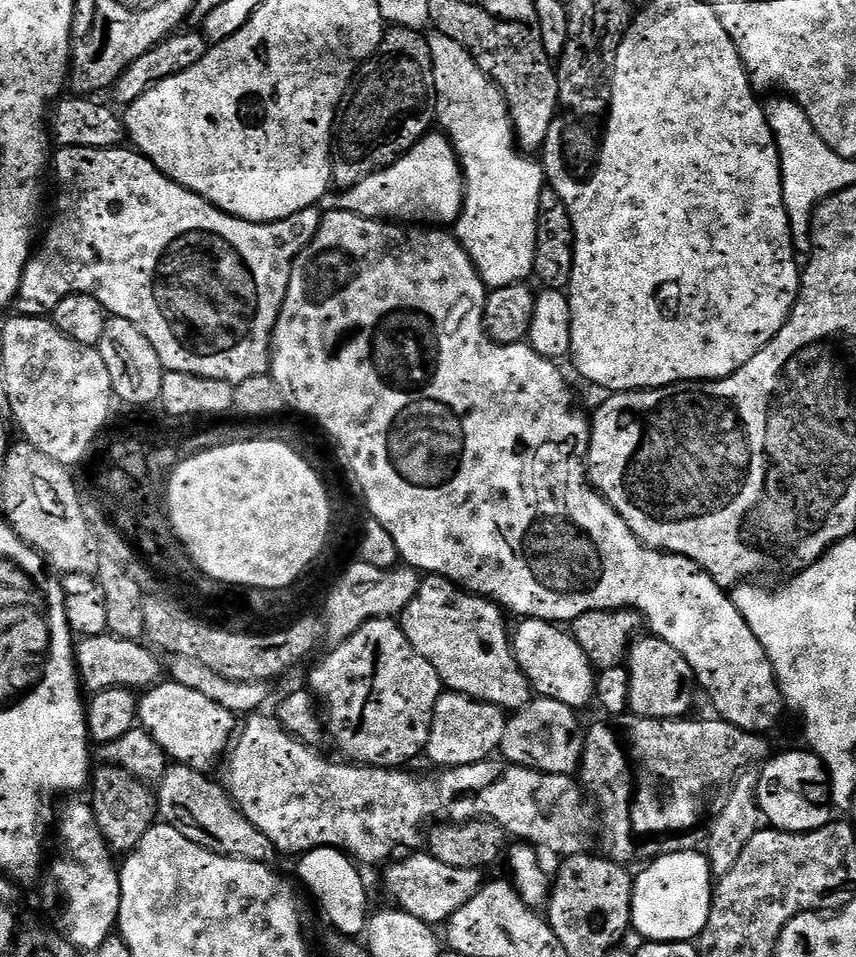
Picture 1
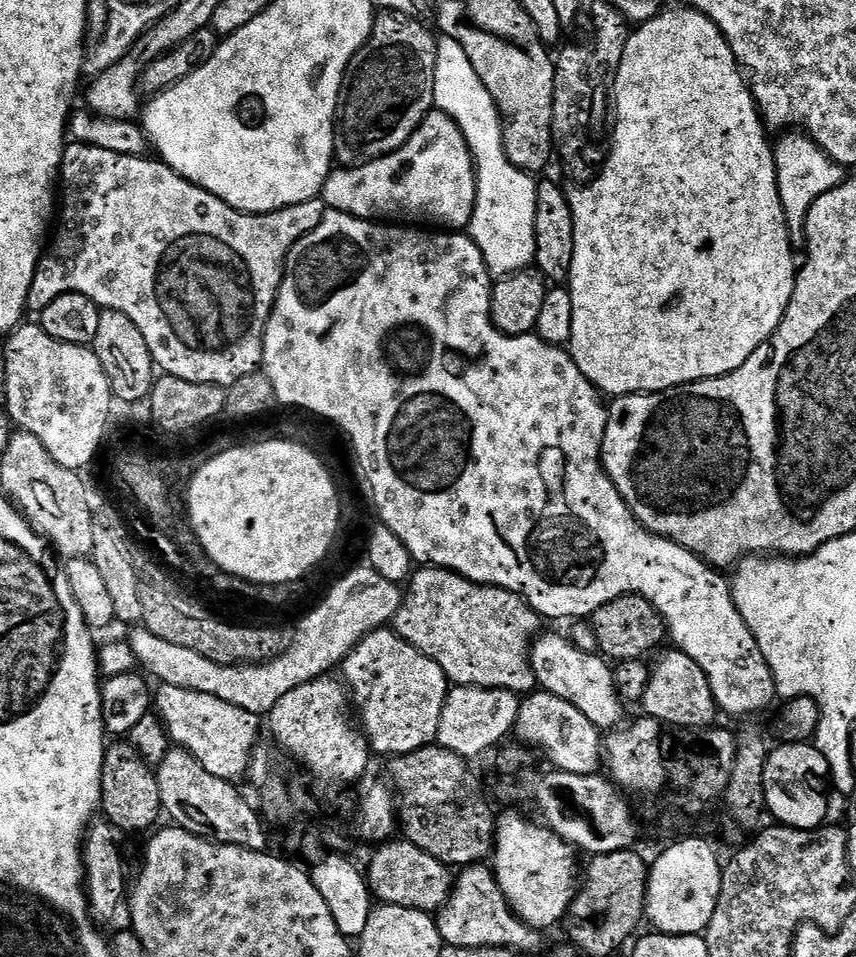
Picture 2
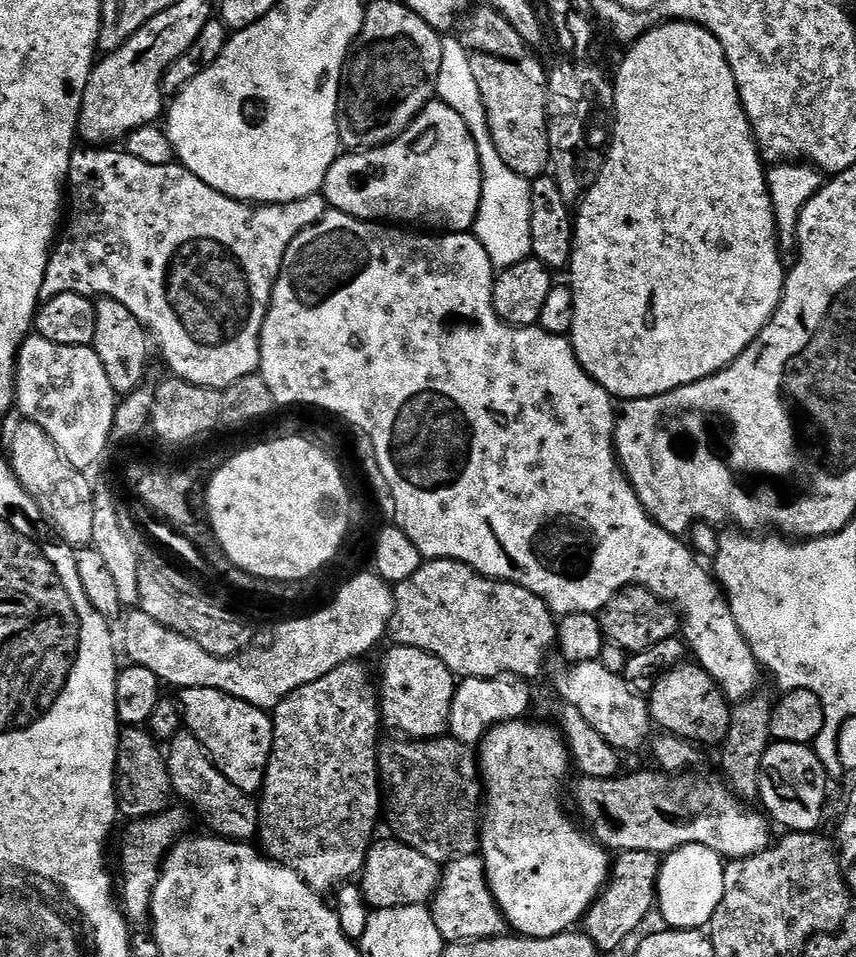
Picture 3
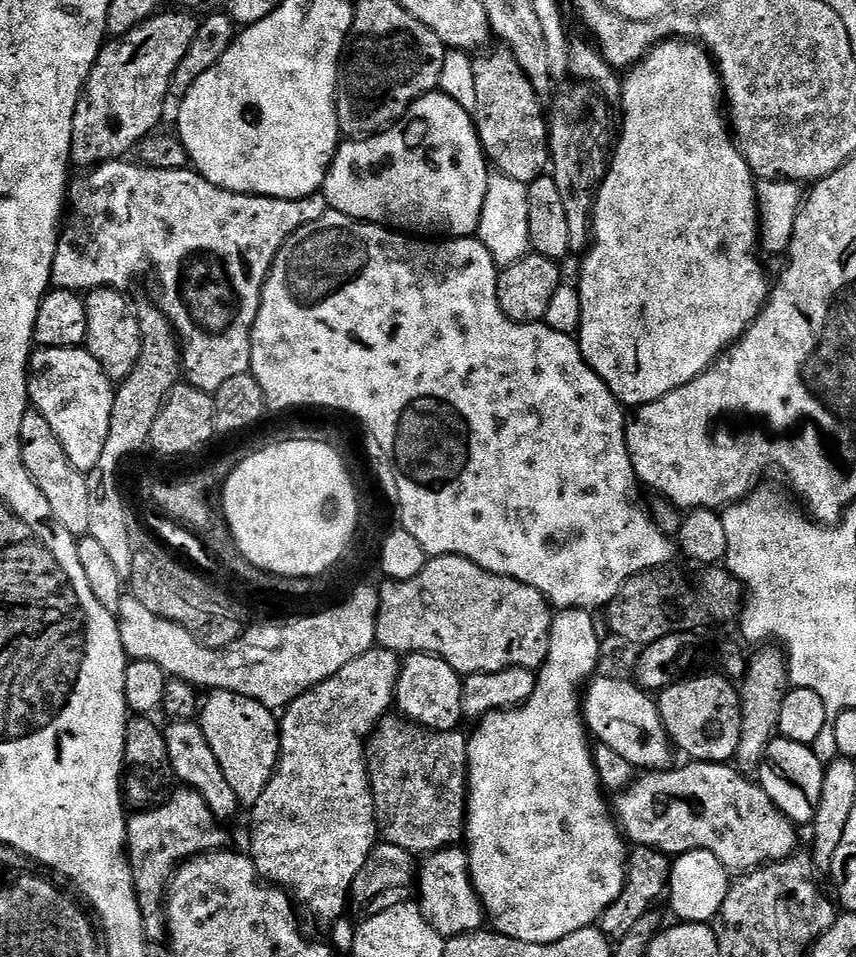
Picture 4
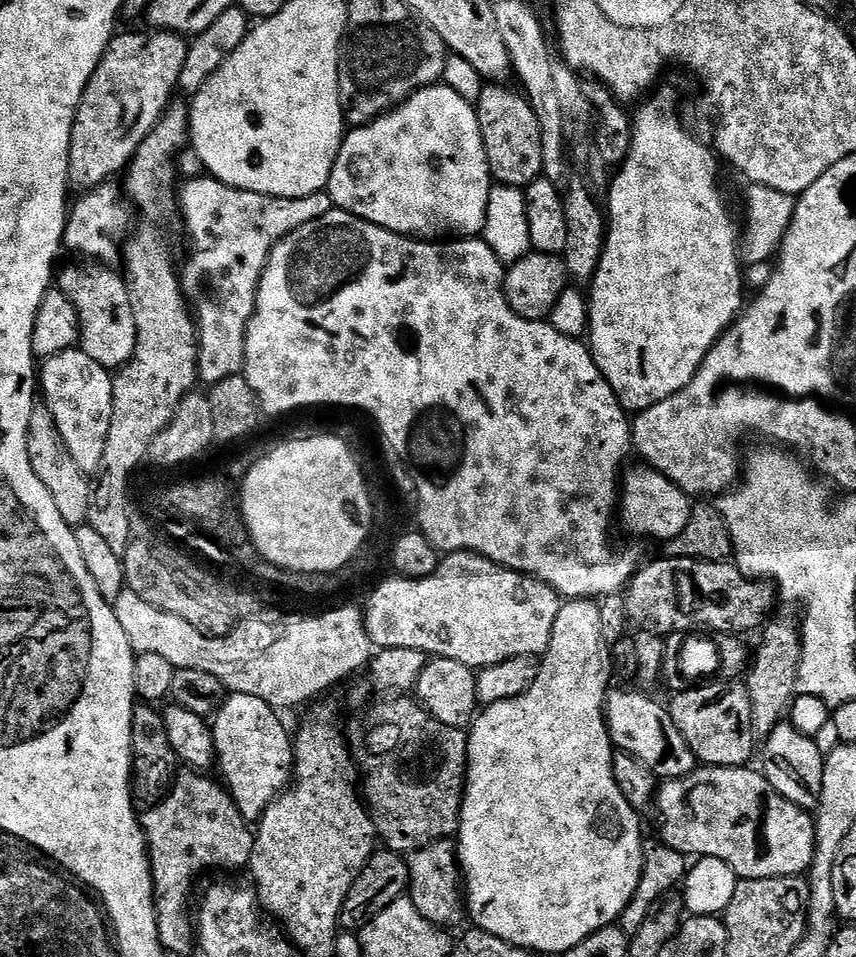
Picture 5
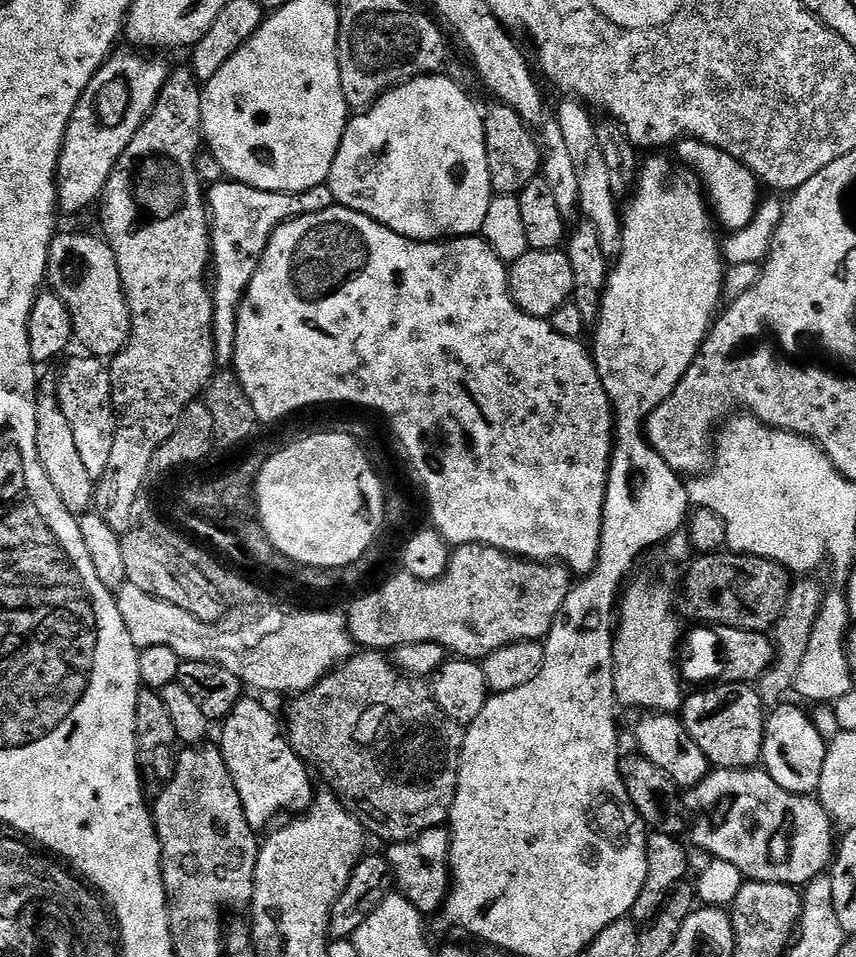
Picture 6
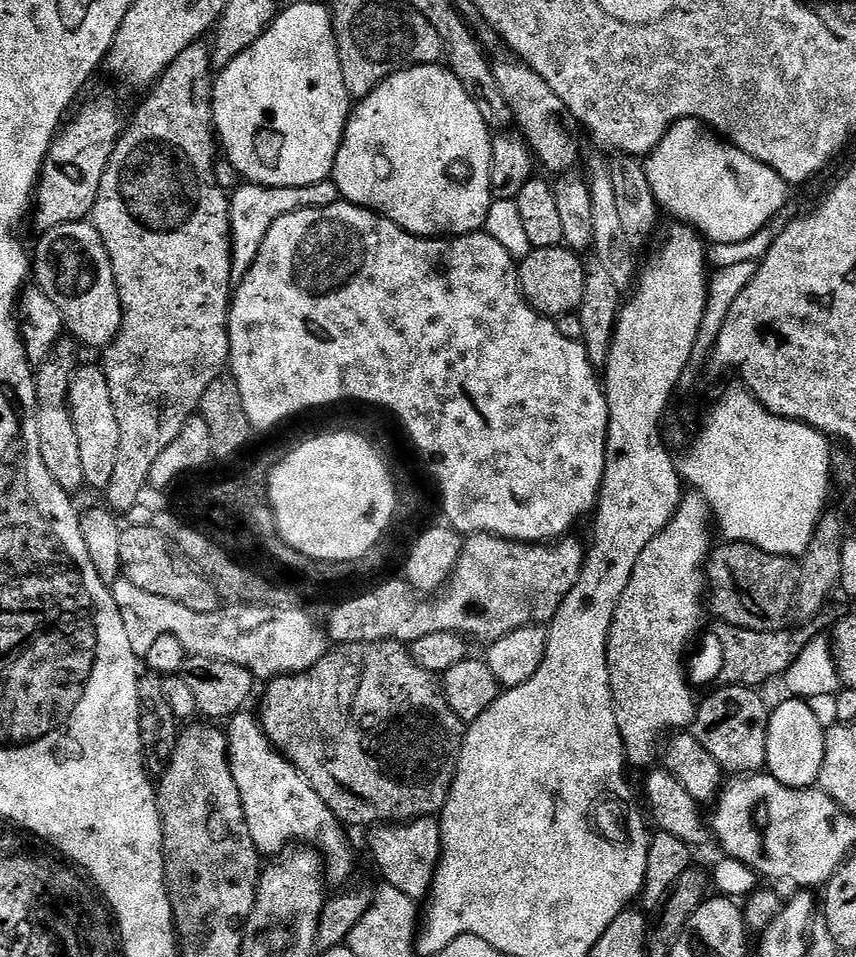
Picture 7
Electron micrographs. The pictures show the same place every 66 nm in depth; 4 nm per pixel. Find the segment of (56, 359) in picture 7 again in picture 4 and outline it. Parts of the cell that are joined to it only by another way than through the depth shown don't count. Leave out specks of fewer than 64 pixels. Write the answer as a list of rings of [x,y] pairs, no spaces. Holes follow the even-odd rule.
[[[30,410],[26,418],[22,418],[20,431],[22,446],[22,462],[30,474],[30,478],[46,494],[46,502],[50,502],[52,519],[61,524],[74,537],[88,535],[90,530],[90,490],[85,473],[78,471],[66,458],[66,450],[62,450],[62,442],[58,442],[58,434],[50,430],[50,422],[42,418],[42,414]]]

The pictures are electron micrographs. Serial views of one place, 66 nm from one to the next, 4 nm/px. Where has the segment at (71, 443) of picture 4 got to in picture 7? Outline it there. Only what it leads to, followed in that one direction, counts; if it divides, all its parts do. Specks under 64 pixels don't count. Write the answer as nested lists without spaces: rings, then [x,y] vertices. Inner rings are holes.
[[[85,363],[77,367],[70,382],[68,405],[78,430],[78,447],[82,449],[82,474],[90,489],[106,490],[114,478],[114,465],[118,462],[118,418],[110,398],[110,382],[106,382],[103,367]]]

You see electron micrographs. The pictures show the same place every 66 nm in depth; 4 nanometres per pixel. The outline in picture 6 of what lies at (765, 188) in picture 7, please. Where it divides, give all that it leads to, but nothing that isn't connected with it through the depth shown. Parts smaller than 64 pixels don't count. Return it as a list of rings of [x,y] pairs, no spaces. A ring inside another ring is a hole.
[[[684,138],[679,141],[680,160],[685,169],[691,170],[700,181],[706,199],[714,213],[715,219],[720,220],[728,230],[744,228],[754,218],[756,208],[762,199],[762,185],[756,175],[749,170],[738,158],[726,154],[700,140]]]

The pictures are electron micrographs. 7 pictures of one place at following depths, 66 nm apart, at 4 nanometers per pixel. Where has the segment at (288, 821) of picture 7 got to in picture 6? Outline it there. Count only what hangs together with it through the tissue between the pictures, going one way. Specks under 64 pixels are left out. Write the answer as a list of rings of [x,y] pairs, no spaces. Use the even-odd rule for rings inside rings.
[[[241,698],[232,713],[224,717],[222,727],[224,729],[220,732],[218,747],[224,756],[226,770],[230,770],[230,778],[234,778],[238,798],[242,798],[242,810],[246,814],[246,822],[250,822],[252,828],[267,829],[279,812],[299,814],[308,811],[308,807],[314,803],[314,787],[312,788],[312,780],[308,777],[310,769],[302,758],[298,758],[298,754],[290,746],[281,721],[280,724],[276,721],[275,714],[266,705],[259,704],[256,700]]]

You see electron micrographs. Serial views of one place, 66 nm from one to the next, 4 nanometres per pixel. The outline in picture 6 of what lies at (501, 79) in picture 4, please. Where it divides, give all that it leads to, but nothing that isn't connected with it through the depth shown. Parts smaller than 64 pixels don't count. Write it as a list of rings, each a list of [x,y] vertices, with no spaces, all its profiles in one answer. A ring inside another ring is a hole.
[[[499,102],[493,103],[489,112],[483,113],[484,141],[486,142],[486,162],[490,170],[492,191],[498,196],[519,197],[530,182],[534,182],[542,172],[542,144],[533,129],[518,114]]]

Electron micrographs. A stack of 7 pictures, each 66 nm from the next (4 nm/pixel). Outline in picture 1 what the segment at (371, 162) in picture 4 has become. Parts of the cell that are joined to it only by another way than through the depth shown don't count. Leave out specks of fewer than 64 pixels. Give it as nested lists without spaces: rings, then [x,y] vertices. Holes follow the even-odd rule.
[[[433,130],[428,135],[422,137],[418,143],[413,146],[406,154],[402,154],[389,168],[384,168],[381,172],[370,174],[370,178],[362,178],[362,182],[358,182],[353,188],[345,188],[339,194],[340,204],[339,211],[353,212],[367,220],[383,220],[385,222],[399,222],[404,226],[452,226],[460,218],[460,211],[464,209],[464,169],[460,166],[460,158],[456,155],[456,148],[451,140],[444,135],[443,131]]]

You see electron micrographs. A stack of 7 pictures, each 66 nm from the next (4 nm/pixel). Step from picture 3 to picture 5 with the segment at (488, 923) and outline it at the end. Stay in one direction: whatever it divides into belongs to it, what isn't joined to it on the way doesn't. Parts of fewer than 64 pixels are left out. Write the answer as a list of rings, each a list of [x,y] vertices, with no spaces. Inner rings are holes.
[[[449,838],[428,844],[416,852],[407,853],[408,891],[407,899],[414,902],[418,914],[426,918],[426,922],[437,926],[456,924],[466,916],[466,900],[462,895],[462,877],[460,861],[456,859],[455,839]]]

